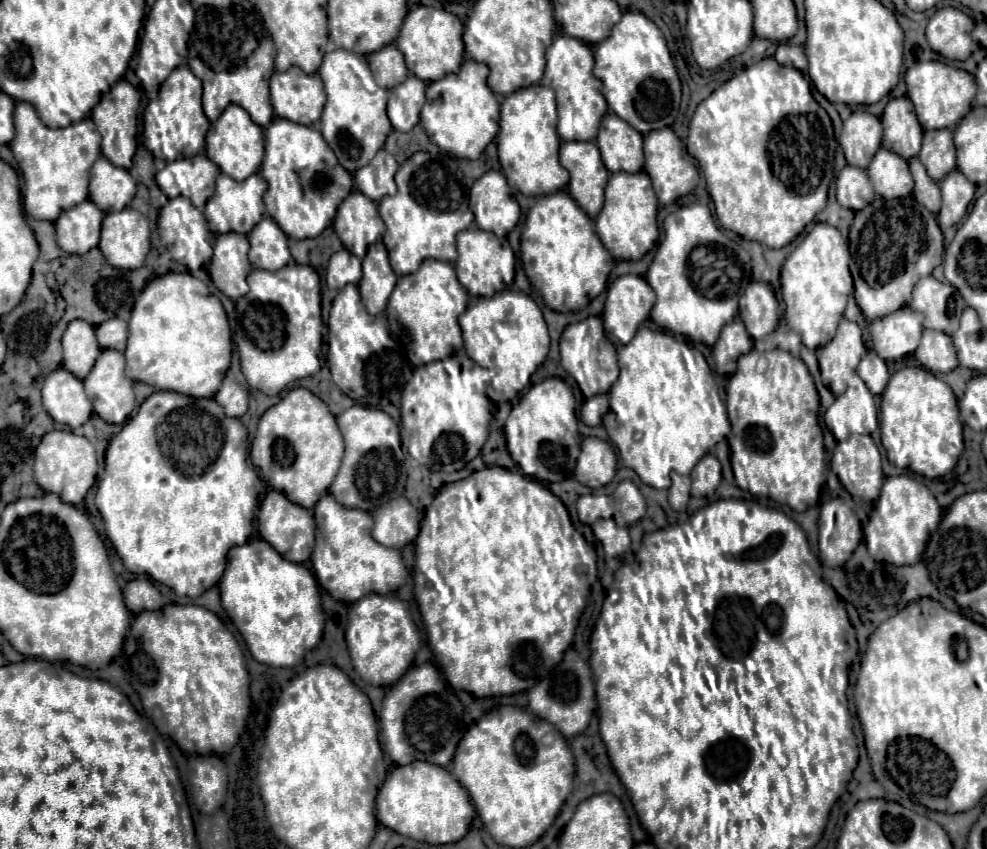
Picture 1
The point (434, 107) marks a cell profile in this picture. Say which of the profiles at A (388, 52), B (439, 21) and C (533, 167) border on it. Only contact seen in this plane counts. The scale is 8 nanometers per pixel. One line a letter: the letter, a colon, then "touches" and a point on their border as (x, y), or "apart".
A: apart
B: touches (448, 73)
C: touches (499, 120)

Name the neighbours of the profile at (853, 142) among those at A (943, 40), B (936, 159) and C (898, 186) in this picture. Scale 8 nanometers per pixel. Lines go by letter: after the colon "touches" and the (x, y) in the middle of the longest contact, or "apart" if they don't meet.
A: apart
B: apart
C: touches (872, 157)

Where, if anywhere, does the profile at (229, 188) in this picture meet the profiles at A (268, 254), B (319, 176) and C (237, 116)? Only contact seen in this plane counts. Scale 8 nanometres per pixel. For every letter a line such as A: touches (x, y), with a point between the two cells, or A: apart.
A: touches (256, 223)
B: touches (265, 191)
C: touches (236, 179)

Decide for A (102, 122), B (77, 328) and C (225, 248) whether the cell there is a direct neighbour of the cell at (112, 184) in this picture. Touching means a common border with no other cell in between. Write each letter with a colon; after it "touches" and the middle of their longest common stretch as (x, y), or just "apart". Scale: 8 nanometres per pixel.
A: touches (113, 163)
B: apart
C: apart

